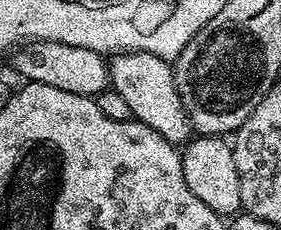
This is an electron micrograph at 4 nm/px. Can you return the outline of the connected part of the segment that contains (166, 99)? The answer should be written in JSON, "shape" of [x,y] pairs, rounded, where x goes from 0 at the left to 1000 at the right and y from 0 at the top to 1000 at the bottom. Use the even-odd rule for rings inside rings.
{"shape":[[[473,217],[452,235],[409,235],[388,257],[391,374],[456,448],[466,500],[527,557],[569,574],[584,609],[648,626],[680,596],[676,513],[619,361],[619,291],[569,243]]]}

